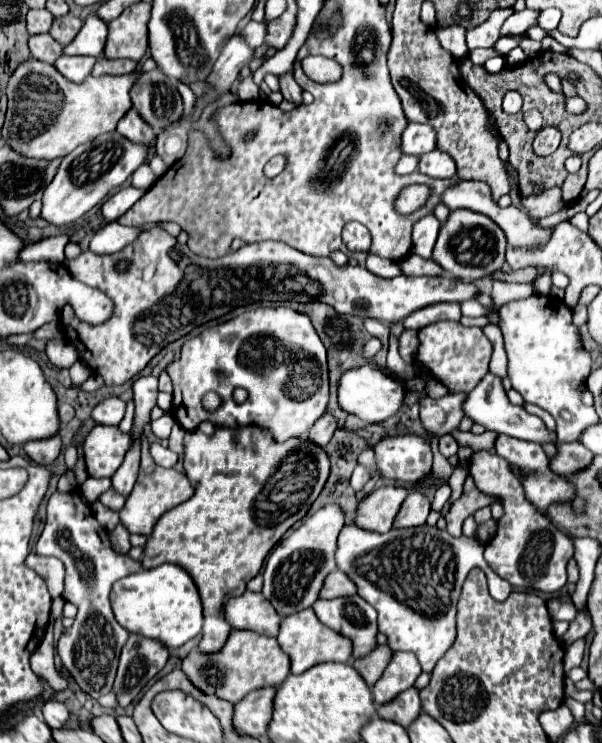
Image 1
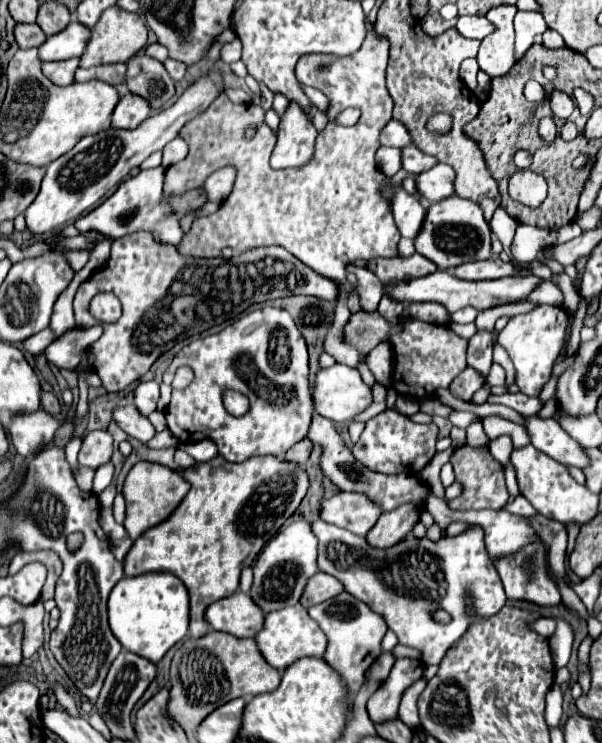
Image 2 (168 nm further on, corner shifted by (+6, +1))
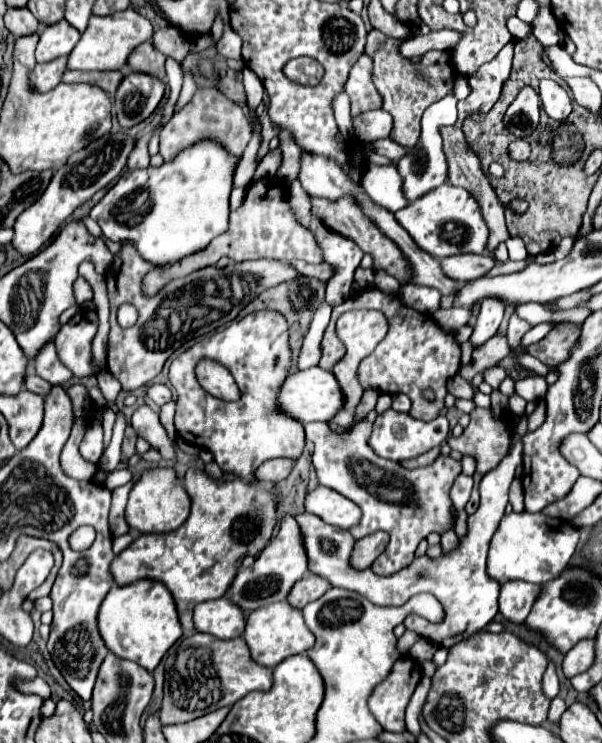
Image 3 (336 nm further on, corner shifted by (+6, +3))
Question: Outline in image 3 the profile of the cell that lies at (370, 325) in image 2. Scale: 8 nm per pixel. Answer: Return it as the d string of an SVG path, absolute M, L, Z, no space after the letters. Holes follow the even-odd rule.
M368 287L358 295L350 297L342 305L336 305L332 311L332 319L322 337L322 357L318 367L332 371L332 367L342 359L342 341L336 335L336 319L348 309L378 309L388 319L388 333L378 343L372 355L362 359L358 367L358 383L362 389L376 389L378 393L406 393L412 399L412 409L408 411L414 419L430 421L440 415L446 397L446 383L452 379L460 369L460 345L456 343L454 333L446 333L440 325L402 303L400 297L390 297L390 293L382 293L378 287ZM424 389L432 389L436 393L436 401L426 401L422 397Z

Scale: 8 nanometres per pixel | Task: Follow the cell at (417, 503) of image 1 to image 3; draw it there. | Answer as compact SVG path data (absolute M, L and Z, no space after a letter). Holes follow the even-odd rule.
M382 531L356 541L352 555L350 555L350 565L358 571L368 569L374 563L374 559L386 549L386 543L388 543L388 535Z

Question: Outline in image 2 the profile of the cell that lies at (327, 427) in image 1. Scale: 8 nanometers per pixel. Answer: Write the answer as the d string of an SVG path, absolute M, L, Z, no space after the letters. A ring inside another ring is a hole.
M306 437L306 439L298 441L294 447L290 447L290 451L284 455L284 459L286 459L286 461L294 461L294 463L304 465L304 463L308 461L310 453L312 453L312 447L314 447L314 443L310 443L310 439Z

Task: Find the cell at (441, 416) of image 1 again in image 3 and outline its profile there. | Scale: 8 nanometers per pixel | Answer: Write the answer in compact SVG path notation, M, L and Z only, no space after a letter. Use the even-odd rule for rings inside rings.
M496 333L494 337L490 337L490 341L486 341L486 343L482 343L480 347L474 349L474 353L472 353L472 363L470 363L468 367L462 367L462 369L460 369L460 375L468 381L468 379L472 379L476 373L498 365L508 353L510 353L510 347L506 345L506 335Z

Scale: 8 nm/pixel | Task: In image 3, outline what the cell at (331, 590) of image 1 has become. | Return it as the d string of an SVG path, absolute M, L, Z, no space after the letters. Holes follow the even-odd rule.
M310 573L302 581L298 581L298 585L294 585L294 589L290 589L290 597L286 597L286 601L296 609L304 609L308 603L320 599L330 587L332 585L326 579Z

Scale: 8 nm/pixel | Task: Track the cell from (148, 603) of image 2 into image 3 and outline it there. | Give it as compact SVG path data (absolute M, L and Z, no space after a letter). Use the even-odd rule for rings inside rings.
M136 581L126 587L114 585L98 609L98 631L116 657L134 661L146 671L154 671L164 653L182 635L174 599L158 581Z

